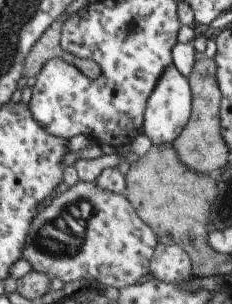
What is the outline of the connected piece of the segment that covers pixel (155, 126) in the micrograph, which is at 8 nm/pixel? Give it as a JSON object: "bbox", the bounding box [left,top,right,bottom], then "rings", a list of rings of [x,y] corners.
{"bbox":[144,64,191,146],"rings":[[[170,64],[168,68],[164,68],[163,75],[160,76],[159,82],[156,84],[152,92],[152,100],[147,102],[147,112],[144,112],[144,134],[150,140],[152,145],[160,146],[160,144],[170,144],[176,136],[186,126],[191,112],[191,92],[187,78],[184,78],[176,66]]]}

